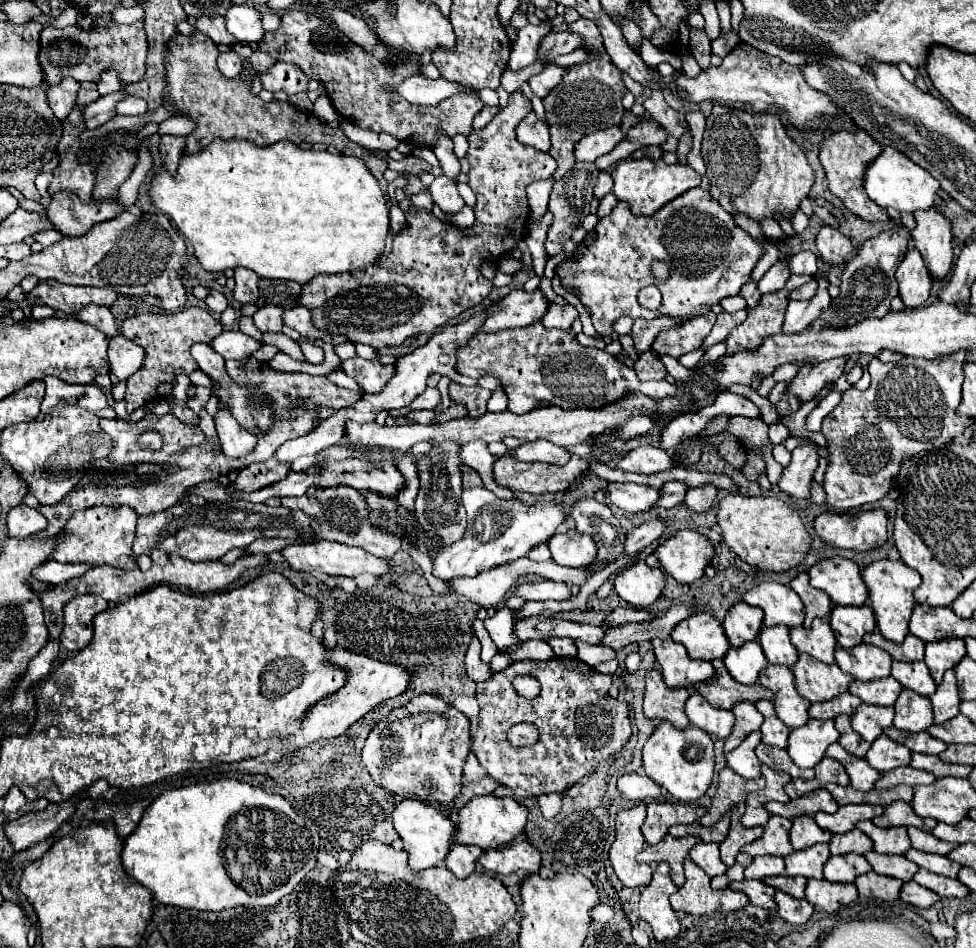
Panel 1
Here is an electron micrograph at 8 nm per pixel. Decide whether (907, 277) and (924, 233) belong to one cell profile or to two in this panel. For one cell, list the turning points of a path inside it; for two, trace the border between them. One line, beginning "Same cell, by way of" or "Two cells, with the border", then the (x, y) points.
Two cells, with the border (911, 246), (920, 252), (933, 282)

